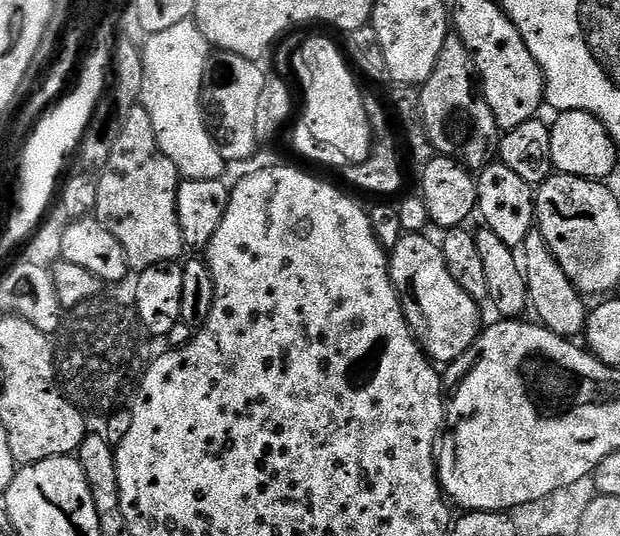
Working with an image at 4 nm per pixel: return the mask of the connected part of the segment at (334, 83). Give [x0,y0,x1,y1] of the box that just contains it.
[293,38,373,164]

